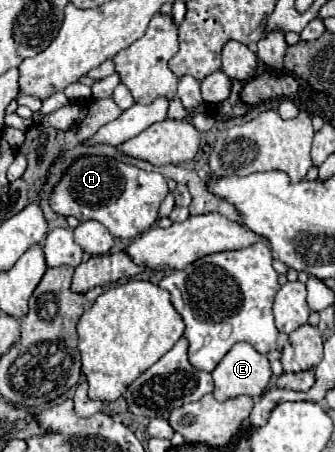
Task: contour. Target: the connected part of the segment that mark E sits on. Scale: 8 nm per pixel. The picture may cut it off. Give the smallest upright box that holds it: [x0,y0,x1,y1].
[212,342,270,402]

